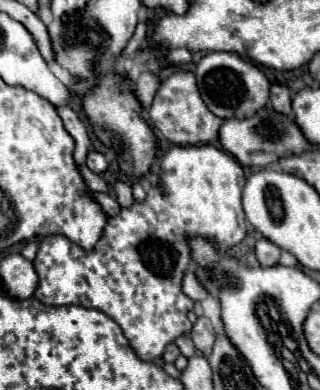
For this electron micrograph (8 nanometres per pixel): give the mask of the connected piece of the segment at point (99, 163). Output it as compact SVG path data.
M90 151L88 153L88 159L86 159L86 167L92 171L92 173L104 173L108 169L108 161L102 153L96 153L96 151Z

